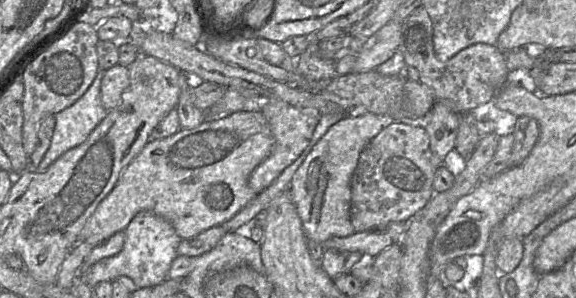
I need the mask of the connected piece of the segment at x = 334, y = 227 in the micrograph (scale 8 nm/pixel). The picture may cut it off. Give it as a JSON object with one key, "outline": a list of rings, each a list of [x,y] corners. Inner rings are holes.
{"outline":[[[371,112],[346,116],[333,124],[314,146],[289,186],[307,239],[323,244],[330,238],[348,237],[356,232],[350,219],[352,176],[362,150],[392,122],[389,117]]]}

